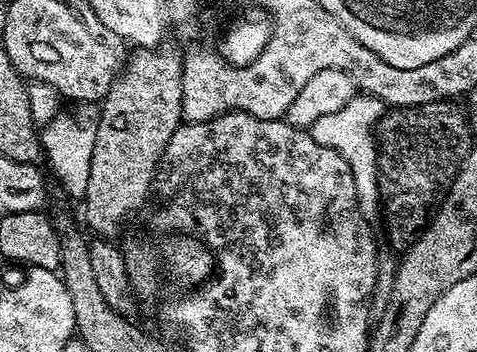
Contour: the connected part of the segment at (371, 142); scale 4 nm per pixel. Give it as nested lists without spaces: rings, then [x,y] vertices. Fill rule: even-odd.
[[[356,94],[350,102],[346,102],[346,106],[342,106],[342,110],[334,110],[334,114],[322,114],[318,122],[314,122],[310,129],[314,142],[342,154],[344,161],[353,172],[357,173],[354,186],[360,203],[360,213],[372,226],[379,225],[382,220],[380,187],[376,177],[377,150],[374,133],[376,124],[385,111],[386,105],[382,101],[375,100],[373,96],[367,94]]]

